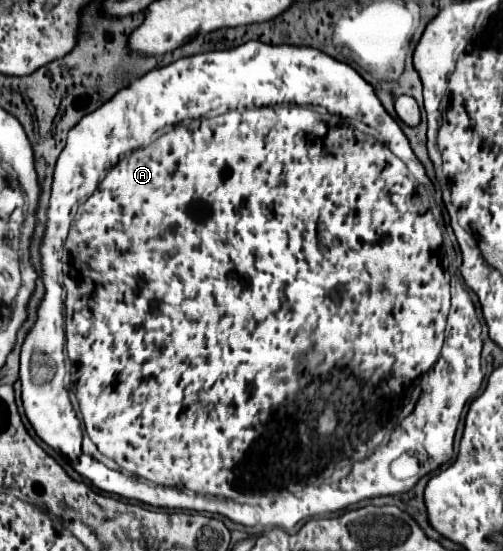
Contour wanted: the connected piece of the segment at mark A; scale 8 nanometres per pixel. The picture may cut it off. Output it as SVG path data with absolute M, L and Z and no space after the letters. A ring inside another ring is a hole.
M249 41L237 49L227 49L227 51L207 51L203 55L191 55L191 57L185 57L185 59L179 59L167 67L161 67L161 69L153 69L149 71L147 75L139 77L137 81L133 81L129 87L121 89L113 99L109 99L105 105L101 105L99 109L95 109L93 113L85 115L71 131L69 131L69 137L67 137L67 145L63 149L63 153L59 155L59 158L55 165L55 175L53 175L53 189L51 189L51 199L49 199L49 211L47 211L47 229L45 229L45 237L43 237L43 243L41 243L41 263L43 263L43 283L45 283L45 297L39 305L39 311L37 311L37 323L33 325L33 329L29 331L25 343L23 343L23 351L21 351L21 369L19 369L19 381L21 381L21 397L23 397L23 409L25 409L25 415L31 423L31 427L35 429L35 433L49 445L53 447L55 451L63 453L69 457L69 461L73 463L73 469L87 477L97 489L101 491L107 491L107 493L113 493L113 495L119 495L119 497L125 497L125 499L131 499L131 501L141 501L145 505L153 505L153 507L161 507L161 509L189 509L189 511L207 511L207 513L217 513L217 515L225 515L229 517L231 521L235 523L241 523L245 527L253 527L253 525L263 525L263 527L281 527L288 533L295 532L295 525L301 521L301 519L309 519L311 517L317 517L317 515L328 516L331 513L341 511L353 503L359 503L363 499L373 499L373 497L383 497L383 495L397 495L397 493L407 493L417 481L419 477L435 471L437 467L441 467L443 463L447 463L451 457L453 457L454 452L454 437L457 431L457 425L459 425L459 419L461 419L461 411L465 407L465 403L469 399L473 399L481 387L481 381L483 381L483 375L481 375L481 347L483 347L483 341L481 341L481 323L477 319L477 313L475 313L475 305L471 301L469 292L466 286L458 274L458 267L461 264L460 255L449 256L448 254L461 254L459 244L453 233L452 227L450 230L445 228L444 217L442 208L439 205L433 205L437 208L432 208L429 201L421 195L419 185L426 186L430 183L426 171L421 164L421 162L414 155L409 139L403 133L401 127L397 121L385 111L385 107L381 105L381 101L377 99L373 87L353 69L349 67L347 63L341 63L329 55L325 55L323 51L319 49L313 49L313 47L293 47L293 45L265 45L265 43L259 43L259 41ZM297 103L307 103L307 105L323 105L327 109L329 115L335 115L335 119L327 119L323 117L321 113L315 113L313 109L307 109L307 107L301 107ZM357 121L363 123L365 127L377 131L385 143L377 141L373 135L361 131L357 127ZM63 256L63 261L65 261L65 273L69 273L69 279L75 283L75 289L69 289L65 297L65 309L63 309L63 283L61 279L65 278L63 272L63 263L61 261ZM63 343L65 343L65 351L67 351L67 357L69 361L75 365L75 373L73 373L73 381L71 381L71 391L77 395L79 399L79 405L81 405L81 413L85 413L85 431L87 435L91 437L91 441L99 447L99 451L113 459L121 469L109 469L105 467L103 463L95 461L93 457L85 455L82 449L83 441L83 429L81 426L81 421L78 419L77 414L73 411L73 405L69 401L69 391L63 383L63 377L65 377L65 351L63 351ZM421 377L421 397L419 401L415 403L415 409L407 415L411 417L411 423L405 423L407 417L399 419L393 415L389 417L389 409L393 405L393 399L399 399L399 395L403 391L407 391L415 379ZM375 431L389 431L387 435L387 443L379 443L377 447L371 447L371 437L375 435ZM401 453L409 453L409 455L415 455L421 463L421 475L419 477L413 477L413 479L407 479L407 481L397 481L391 473L389 473L389 465L391 461L395 461Z

